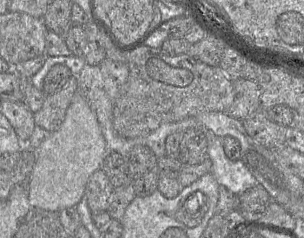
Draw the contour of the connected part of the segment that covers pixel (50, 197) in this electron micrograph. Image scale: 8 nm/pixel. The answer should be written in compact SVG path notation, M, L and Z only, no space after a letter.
M79 90L74 95L60 127L49 132L35 152L35 164L26 182L31 207L53 212L76 207L85 195L90 177L102 168L107 154L106 141L96 114Z

